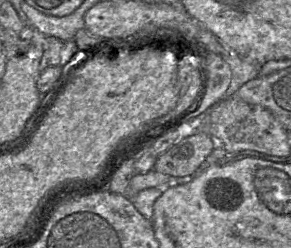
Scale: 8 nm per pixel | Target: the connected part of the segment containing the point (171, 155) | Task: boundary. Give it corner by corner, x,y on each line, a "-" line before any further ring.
199,133
182,139
156,158
153,170
171,177
191,175
214,150
209,134

